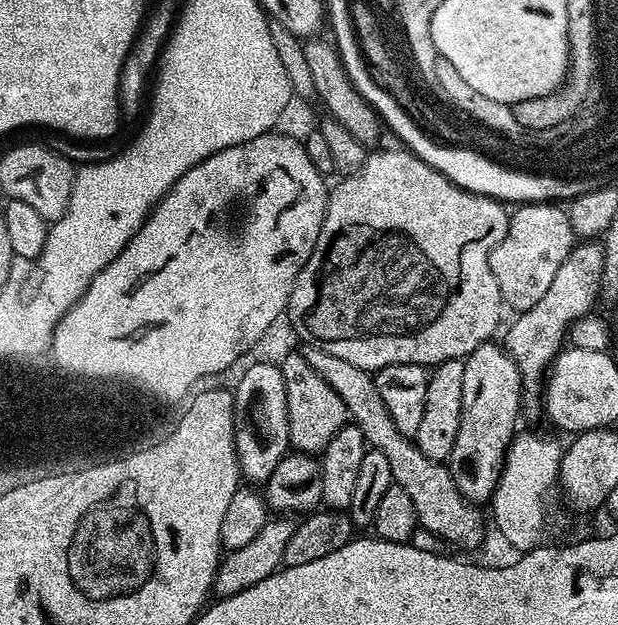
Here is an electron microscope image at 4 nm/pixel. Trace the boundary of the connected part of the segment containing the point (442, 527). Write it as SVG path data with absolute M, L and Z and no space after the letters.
M301 344L299 354L307 358L307 363L313 367L315 374L319 374L319 378L323 378L323 382L327 382L327 386L331 386L331 390L335 390L339 398L343 398L345 411L355 421L357 428L363 430L366 445L383 454L390 463L394 483L402 486L414 503L418 525L444 543L449 542L461 550L476 551L487 535L483 516L478 509L480 507L459 494L444 463L428 459L410 437L399 431L379 395L373 376L359 366L351 366L351 362L344 358L335 358L335 354L319 350L314 344Z

